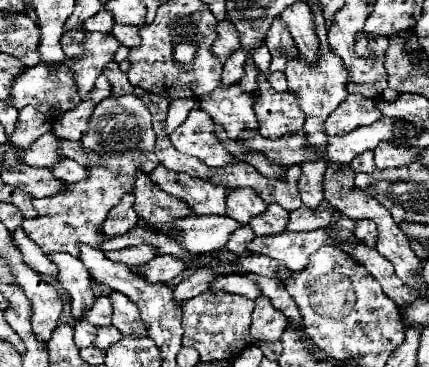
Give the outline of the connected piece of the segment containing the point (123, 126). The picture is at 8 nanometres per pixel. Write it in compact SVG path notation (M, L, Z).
M122 95L116 101L110 97L100 101L94 107L90 129L82 137L82 145L96 149L96 153L104 153L104 169L88 169L88 181L80 181L80 185L68 185L68 189L64 189L64 193L58 193L56 197L32 199L32 205L40 215L24 221L22 229L26 231L26 235L44 253L64 251L78 255L78 243L90 243L92 247L98 247L102 233L100 225L108 211L120 203L120 197L126 191L132 191L134 171L142 169L144 173L152 173L152 169L158 165L152 153L154 139L156 135L152 131L150 113L138 97Z

